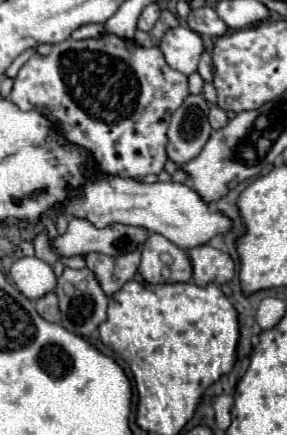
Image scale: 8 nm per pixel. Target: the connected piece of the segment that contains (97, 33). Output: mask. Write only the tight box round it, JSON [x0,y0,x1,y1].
[73,23,105,39]

